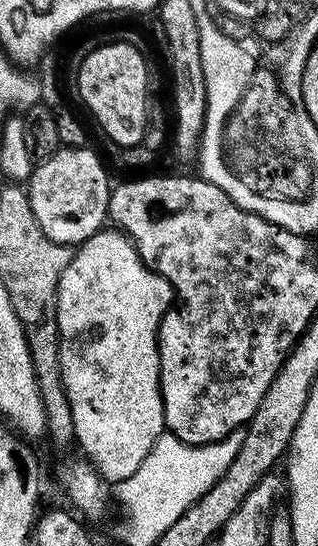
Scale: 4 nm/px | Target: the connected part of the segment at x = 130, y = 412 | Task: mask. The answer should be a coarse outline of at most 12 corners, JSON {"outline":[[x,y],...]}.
{"outline":[[103,229],[58,286],[77,446],[116,485],[164,434],[174,287]]}

